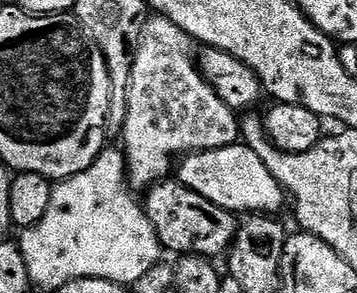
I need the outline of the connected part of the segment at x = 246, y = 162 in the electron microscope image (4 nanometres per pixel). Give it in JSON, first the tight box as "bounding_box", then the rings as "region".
{"bounding_box":[177,142,285,214],"region":[[[242,142],[218,148],[193,152],[182,157],[177,164],[177,179],[189,190],[197,190],[201,198],[209,198],[213,206],[221,206],[226,212],[236,214],[279,214],[285,204],[282,186],[269,174],[269,166],[253,154],[253,150]]]}

